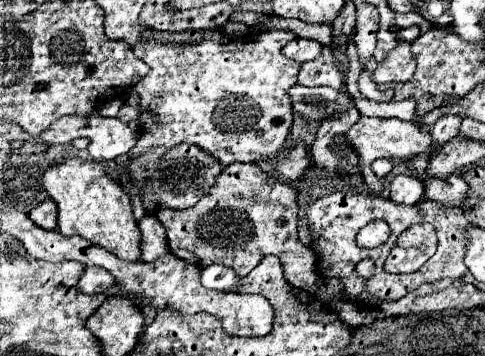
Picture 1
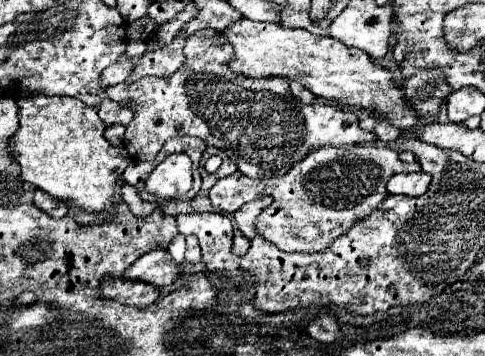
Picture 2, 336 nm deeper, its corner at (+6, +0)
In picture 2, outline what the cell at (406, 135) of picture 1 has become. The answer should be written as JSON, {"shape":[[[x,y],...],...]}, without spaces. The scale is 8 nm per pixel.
{"shape":[[[200,30],[192,36],[186,38],[186,44],[184,44],[184,56],[186,56],[186,62],[180,70],[176,70],[170,78],[142,78],[138,82],[132,82],[132,84],[118,84],[118,86],[110,86],[108,88],[108,96],[112,100],[120,100],[120,102],[128,102],[132,100],[136,104],[134,108],[134,118],[132,122],[128,124],[126,128],[126,134],[124,134],[124,148],[128,150],[128,154],[134,158],[134,160],[154,160],[156,154],[162,150],[164,142],[172,136],[198,136],[202,138],[208,146],[216,146],[220,148],[222,152],[226,152],[226,156],[230,160],[236,162],[238,170],[244,174],[244,176],[250,176],[250,178],[270,178],[270,176],[282,176],[286,174],[296,162],[298,158],[306,156],[308,152],[316,150],[316,148],[322,148],[322,146],[346,146],[346,144],[370,144],[370,142],[376,142],[376,136],[372,132],[364,132],[360,126],[358,126],[358,114],[356,110],[346,110],[346,108],[340,108],[340,106],[330,106],[330,104],[302,104],[298,102],[294,96],[290,96],[290,90],[288,90],[288,96],[286,96],[286,80],[284,78],[260,78],[260,80],[254,80],[254,78],[248,78],[248,76],[242,76],[242,74],[234,74],[230,68],[228,68],[228,60],[232,56],[232,46],[228,46],[224,42],[224,46],[216,46],[220,44],[222,38],[218,36],[216,30]]]}

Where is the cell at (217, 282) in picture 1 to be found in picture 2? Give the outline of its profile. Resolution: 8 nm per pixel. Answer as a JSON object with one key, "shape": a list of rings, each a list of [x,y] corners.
{"shape":[[[176,234],[174,242],[170,242],[168,252],[172,254],[172,258],[176,262],[184,262],[184,252],[186,252],[186,236],[184,234]]]}

